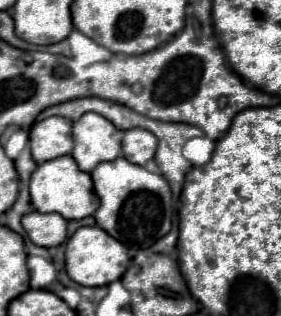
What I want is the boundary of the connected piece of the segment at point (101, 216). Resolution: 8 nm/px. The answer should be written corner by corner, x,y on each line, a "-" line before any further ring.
116,158
112,162
102,162
92,170
94,190
100,198
100,208
94,218
96,224
122,242
128,250
136,252
140,248
152,246
156,240
168,234
172,220
170,186
160,174
148,172
144,166
130,164
126,158

